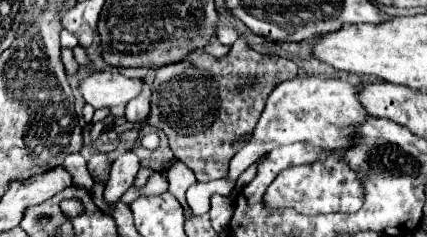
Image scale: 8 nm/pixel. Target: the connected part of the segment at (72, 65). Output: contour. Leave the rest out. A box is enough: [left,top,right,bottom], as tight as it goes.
[62,49,78,75]

